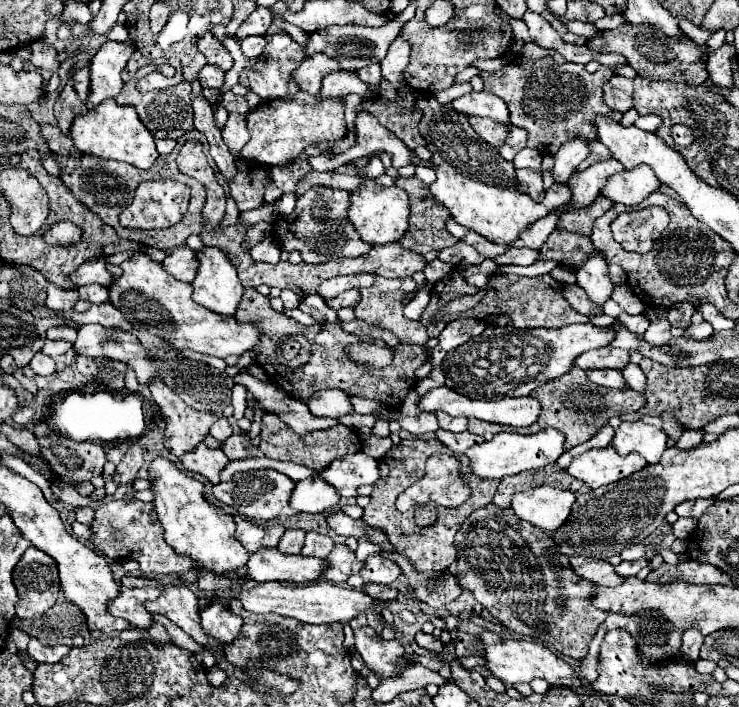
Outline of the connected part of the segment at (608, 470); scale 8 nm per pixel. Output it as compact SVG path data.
M607 446L607 448L591 448L575 456L573 462L567 466L567 472L573 478L583 480L589 488L599 488L619 482L643 470L645 466L647 462L639 454L619 456L615 454L615 448Z

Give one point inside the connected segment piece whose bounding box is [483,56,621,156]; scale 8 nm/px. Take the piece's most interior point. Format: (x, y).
(554, 104)

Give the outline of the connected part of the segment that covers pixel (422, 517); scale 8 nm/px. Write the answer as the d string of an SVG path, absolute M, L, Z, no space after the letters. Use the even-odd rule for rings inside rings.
M425 504L425 506L419 506L417 512L415 512L415 522L419 526L429 526L431 522L435 520L435 514L433 514L433 506L431 504Z

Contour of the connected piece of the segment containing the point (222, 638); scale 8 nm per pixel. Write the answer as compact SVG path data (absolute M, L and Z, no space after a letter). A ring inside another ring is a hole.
M213 602L209 604L203 612L201 612L201 628L215 640L219 640L219 644L227 646L235 640L235 636L239 634L243 620L239 620L239 616L233 616L231 612L227 612L221 604Z

